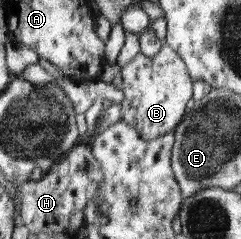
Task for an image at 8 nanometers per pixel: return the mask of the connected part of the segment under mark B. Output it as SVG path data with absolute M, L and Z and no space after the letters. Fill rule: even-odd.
M168 43L156 56L140 52L121 69L125 100L122 102L123 121L133 126L144 140L154 140L175 131L185 119L186 104L194 97L195 80L182 55Z

